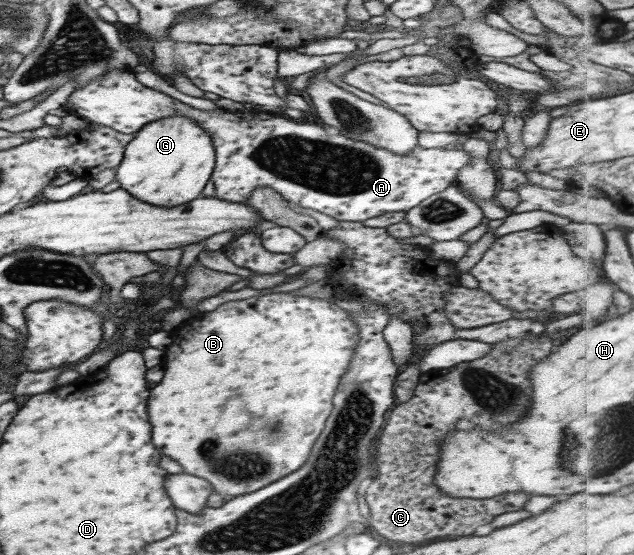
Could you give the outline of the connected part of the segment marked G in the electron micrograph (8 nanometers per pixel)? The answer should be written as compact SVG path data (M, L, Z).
M172 115L144 124L132 136L115 169L120 188L136 199L162 207L180 205L200 195L215 164L211 137L202 127L192 119Z

